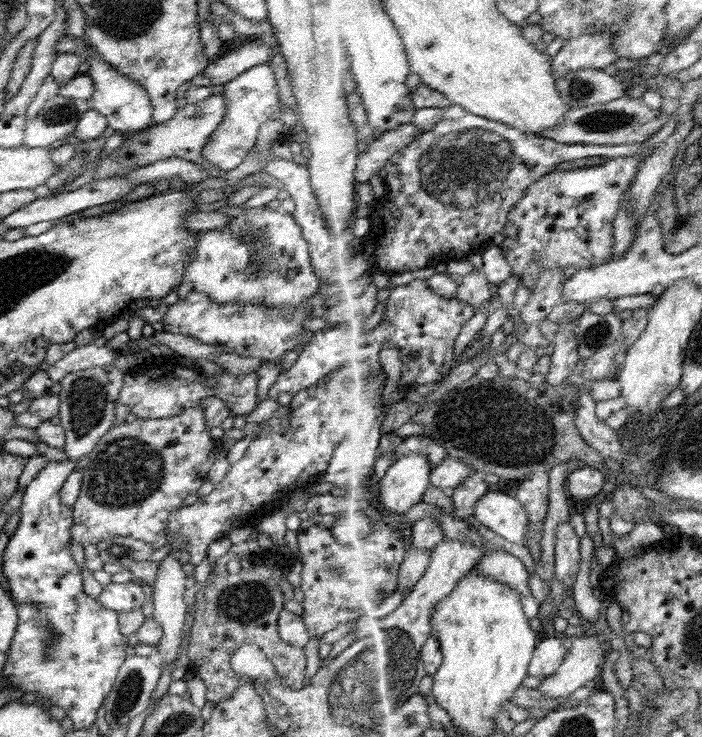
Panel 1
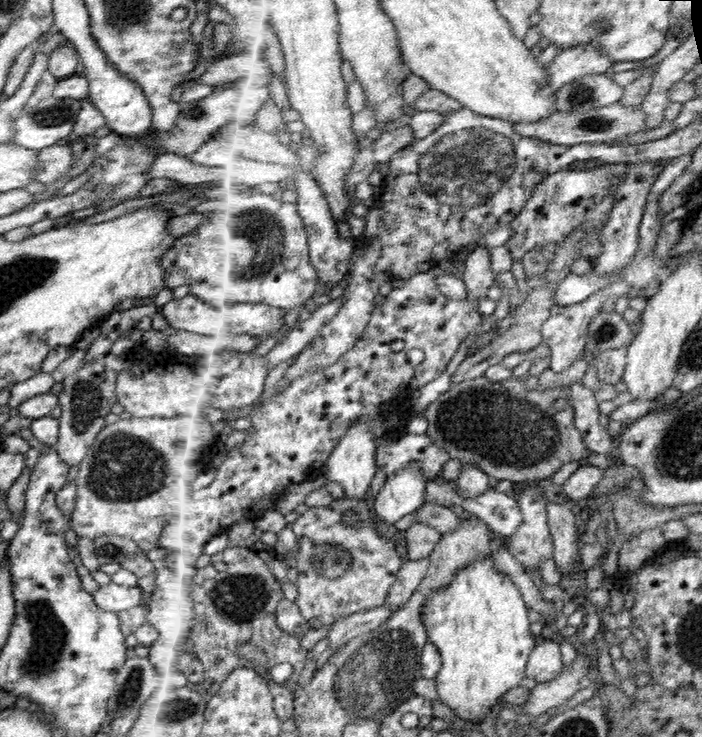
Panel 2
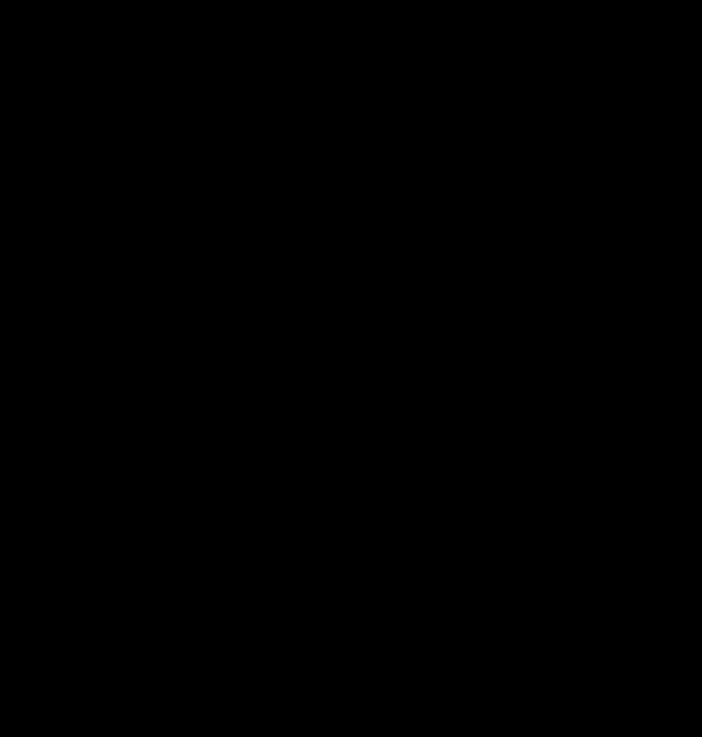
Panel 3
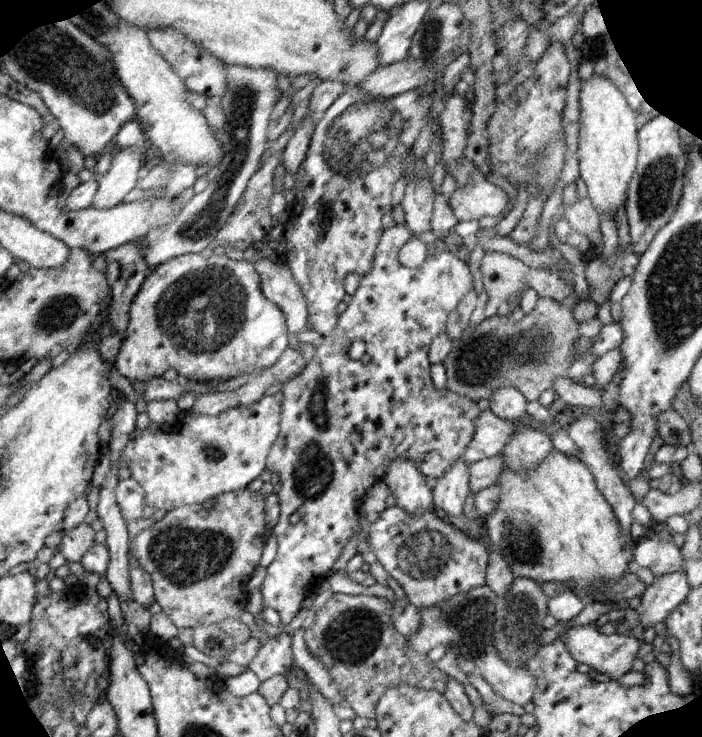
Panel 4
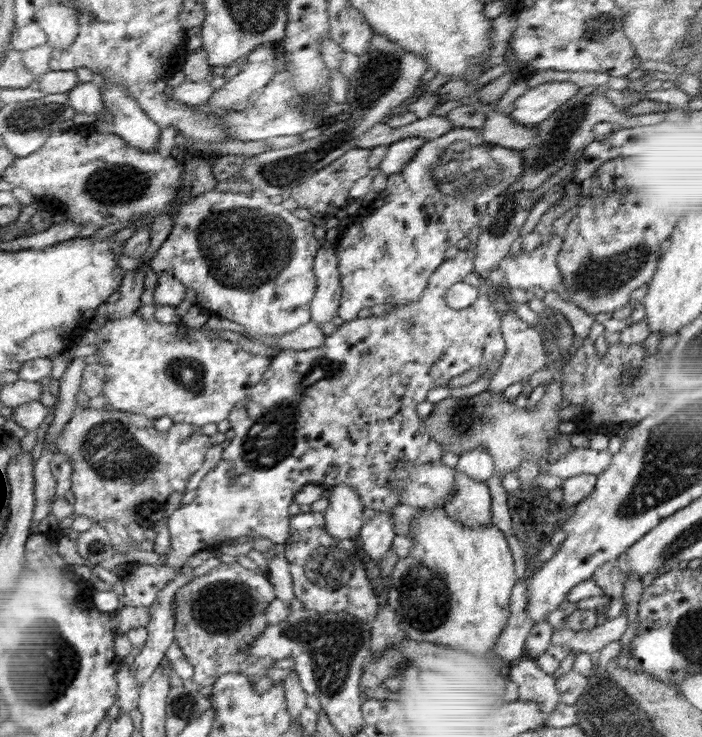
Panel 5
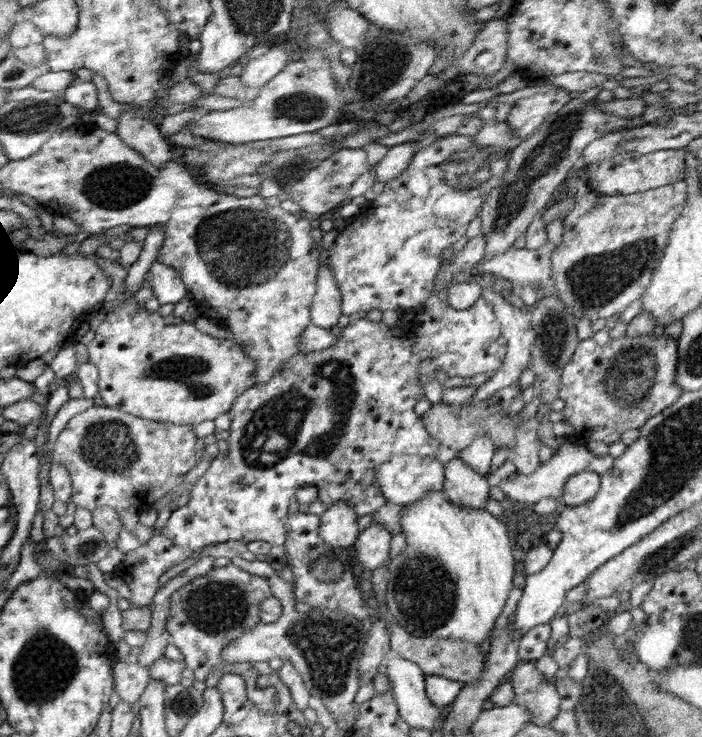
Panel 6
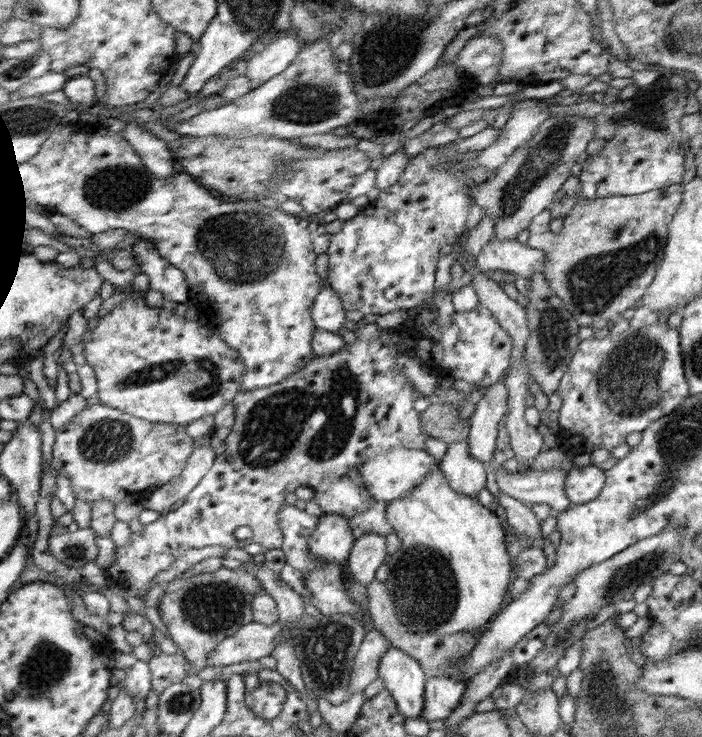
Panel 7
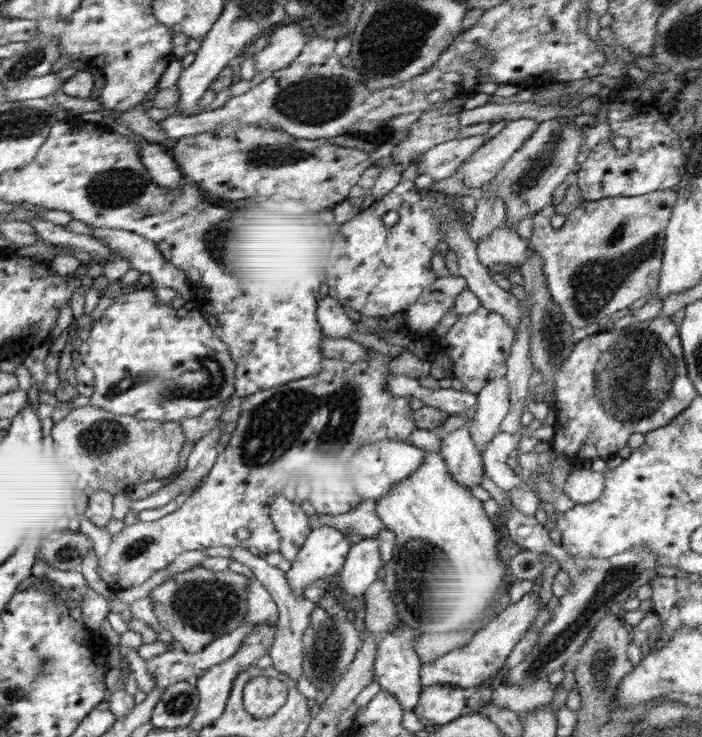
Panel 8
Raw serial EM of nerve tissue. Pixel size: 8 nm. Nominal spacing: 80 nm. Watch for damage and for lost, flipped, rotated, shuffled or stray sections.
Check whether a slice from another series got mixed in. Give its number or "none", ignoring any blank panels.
none

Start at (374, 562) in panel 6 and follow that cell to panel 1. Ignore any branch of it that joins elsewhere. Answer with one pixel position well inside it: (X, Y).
(409, 478)

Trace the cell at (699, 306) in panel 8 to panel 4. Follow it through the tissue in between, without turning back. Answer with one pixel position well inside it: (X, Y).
(655, 191)

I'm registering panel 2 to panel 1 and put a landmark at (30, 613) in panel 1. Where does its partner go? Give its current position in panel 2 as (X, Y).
(29, 612)

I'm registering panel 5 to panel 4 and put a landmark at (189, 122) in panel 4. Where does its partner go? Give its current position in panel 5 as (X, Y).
(322, 75)

